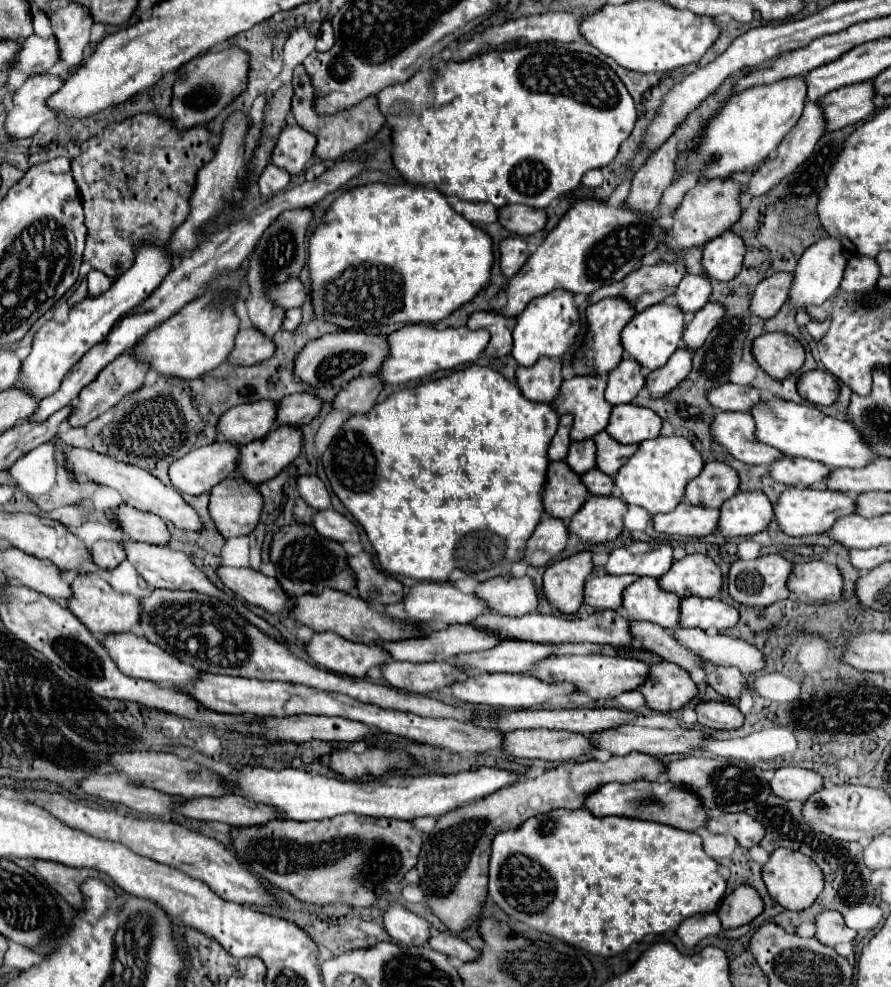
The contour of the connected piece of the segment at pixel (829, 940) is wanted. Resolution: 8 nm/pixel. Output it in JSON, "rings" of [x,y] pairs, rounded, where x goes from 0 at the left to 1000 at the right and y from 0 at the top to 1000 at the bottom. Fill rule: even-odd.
{"rings":[[[924,922],[917,928],[917,946],[915,946],[924,956],[939,958],[944,954],[957,954],[962,948],[962,942],[953,940],[942,924],[935,922]]]}

